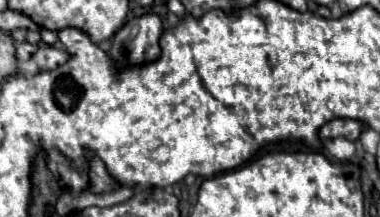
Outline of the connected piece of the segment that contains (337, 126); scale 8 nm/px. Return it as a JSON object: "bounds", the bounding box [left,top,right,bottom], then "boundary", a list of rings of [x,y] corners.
{"bounds":[319,118,363,140],"boundary":[[[337,118],[327,122],[321,130],[319,130],[319,138],[327,140],[327,138],[347,138],[347,140],[357,140],[359,134],[363,130],[363,124],[357,120],[349,120],[349,118]]]}

